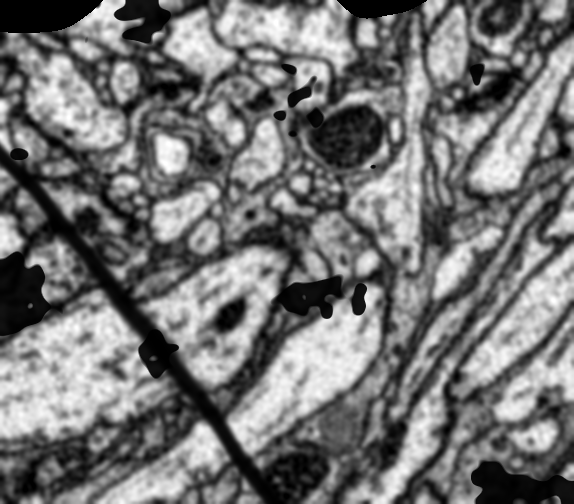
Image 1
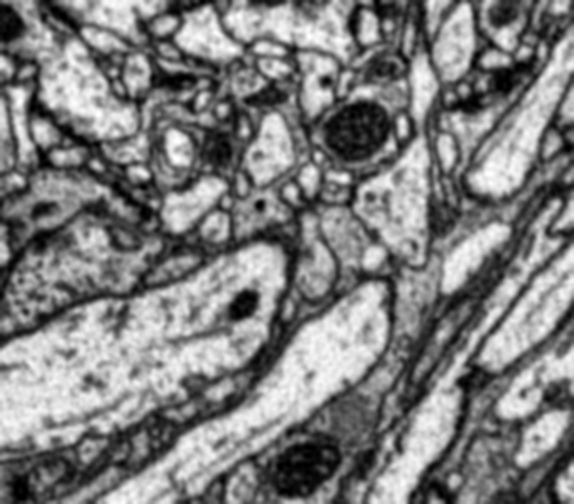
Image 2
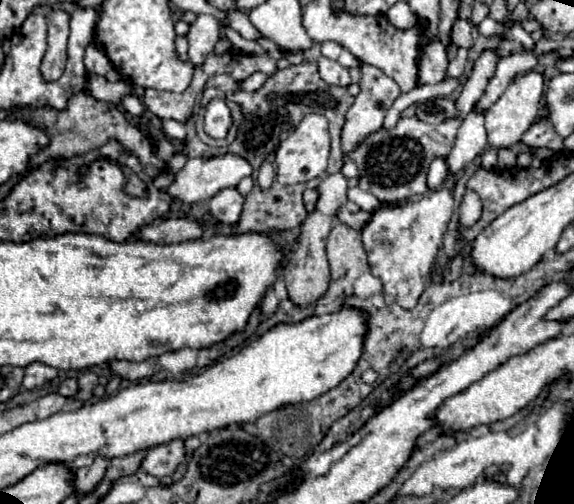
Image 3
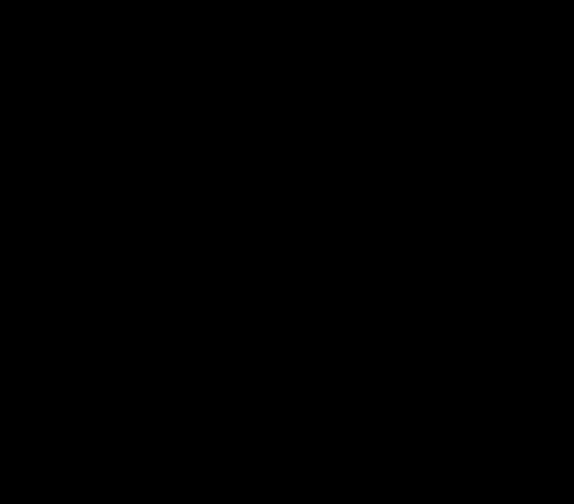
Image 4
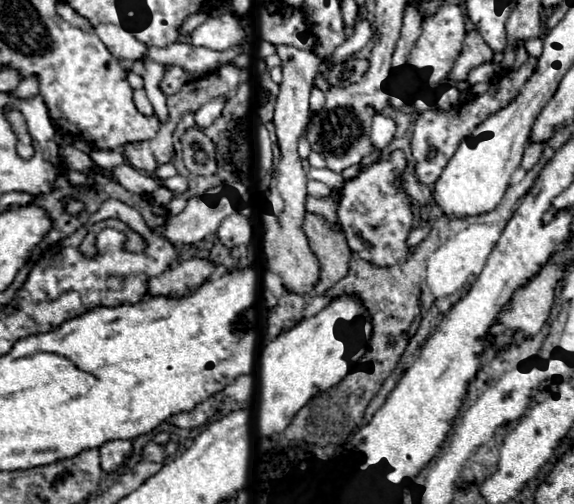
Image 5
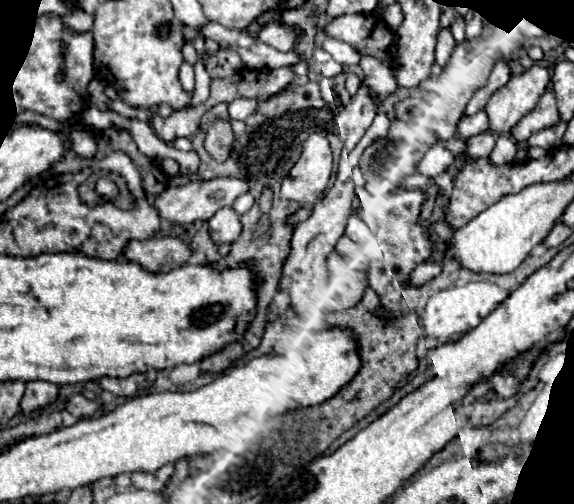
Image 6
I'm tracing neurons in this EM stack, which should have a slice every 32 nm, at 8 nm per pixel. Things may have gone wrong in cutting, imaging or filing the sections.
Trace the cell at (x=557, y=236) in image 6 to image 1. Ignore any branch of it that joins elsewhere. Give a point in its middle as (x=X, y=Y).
(x=550, y=145)

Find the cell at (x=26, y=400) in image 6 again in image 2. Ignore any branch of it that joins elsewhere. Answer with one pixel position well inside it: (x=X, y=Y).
(x=90, y=449)

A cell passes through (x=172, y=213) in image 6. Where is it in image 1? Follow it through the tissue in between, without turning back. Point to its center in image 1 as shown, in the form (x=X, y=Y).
(x=173, y=217)

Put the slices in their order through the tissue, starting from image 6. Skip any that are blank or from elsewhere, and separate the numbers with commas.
6, 5, 3, 2, 1

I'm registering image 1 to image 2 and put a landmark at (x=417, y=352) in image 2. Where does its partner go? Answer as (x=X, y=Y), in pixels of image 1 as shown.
(x=409, y=359)

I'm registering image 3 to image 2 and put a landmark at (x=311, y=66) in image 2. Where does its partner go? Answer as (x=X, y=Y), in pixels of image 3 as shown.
(x=370, y=84)

